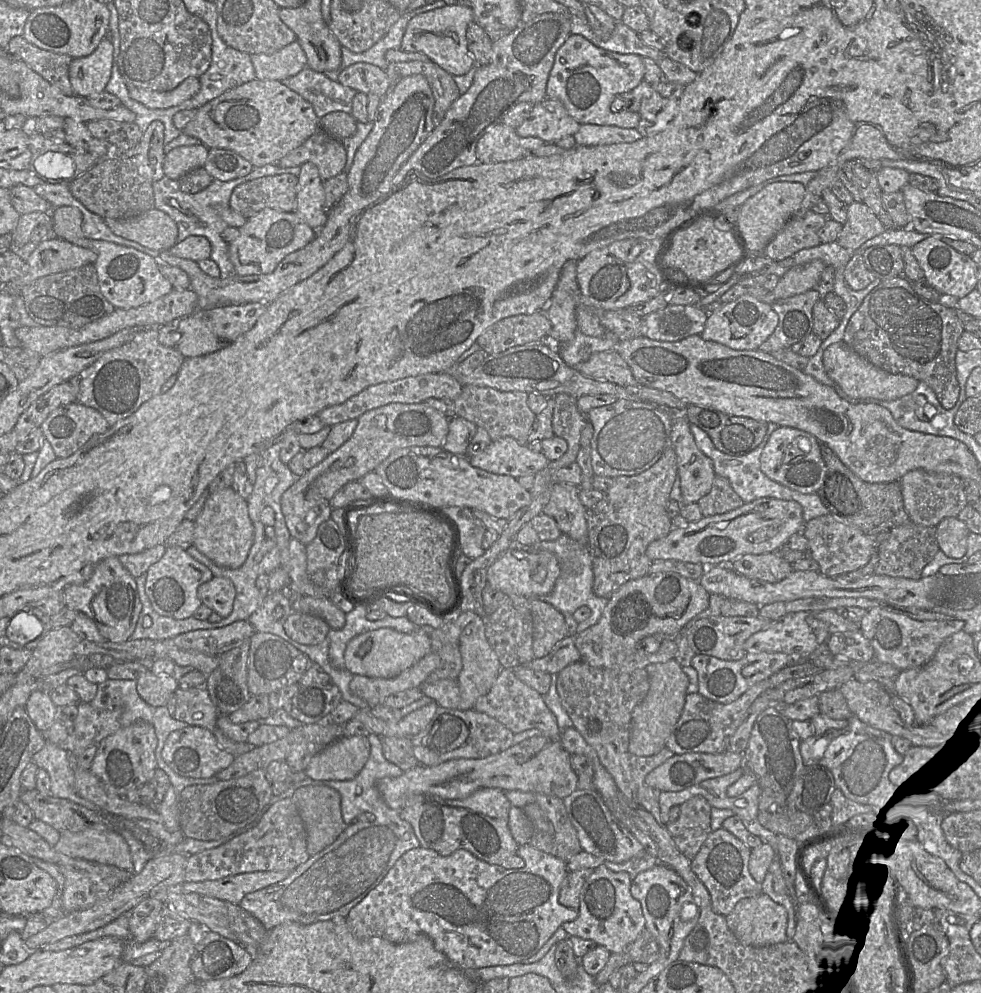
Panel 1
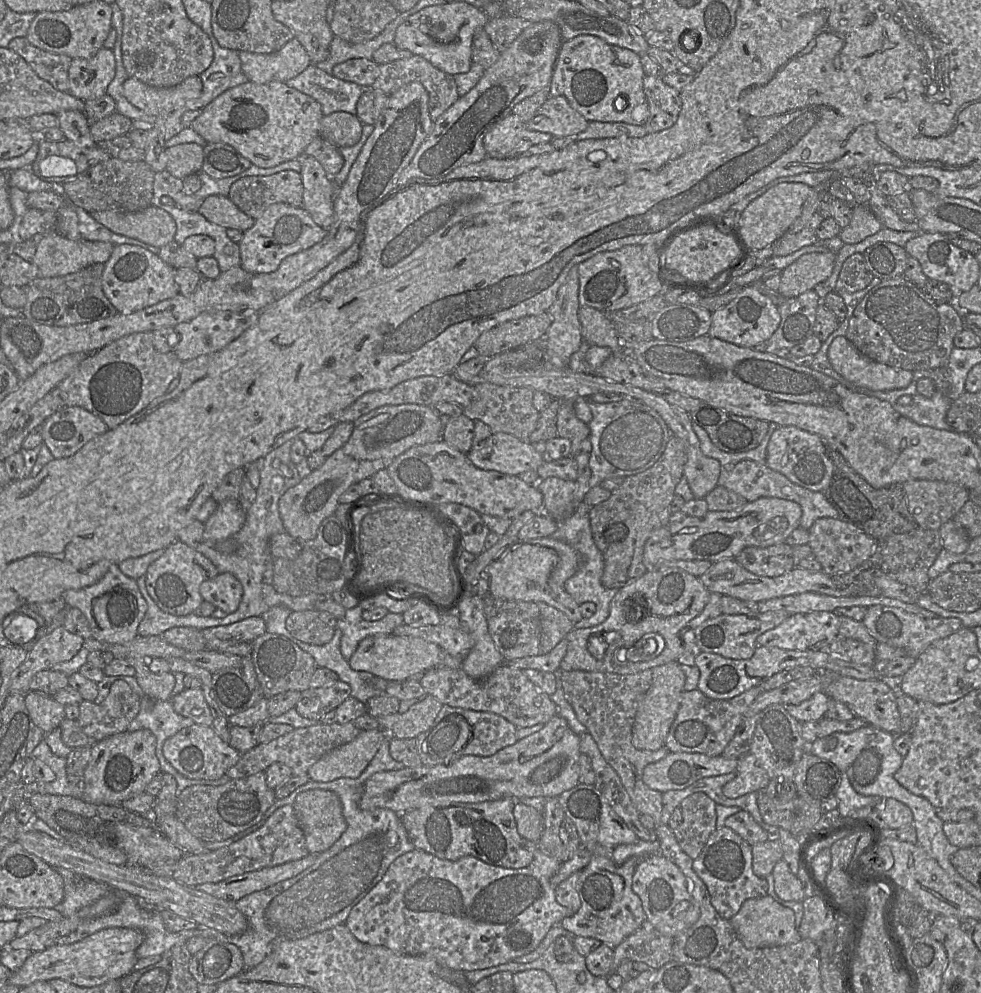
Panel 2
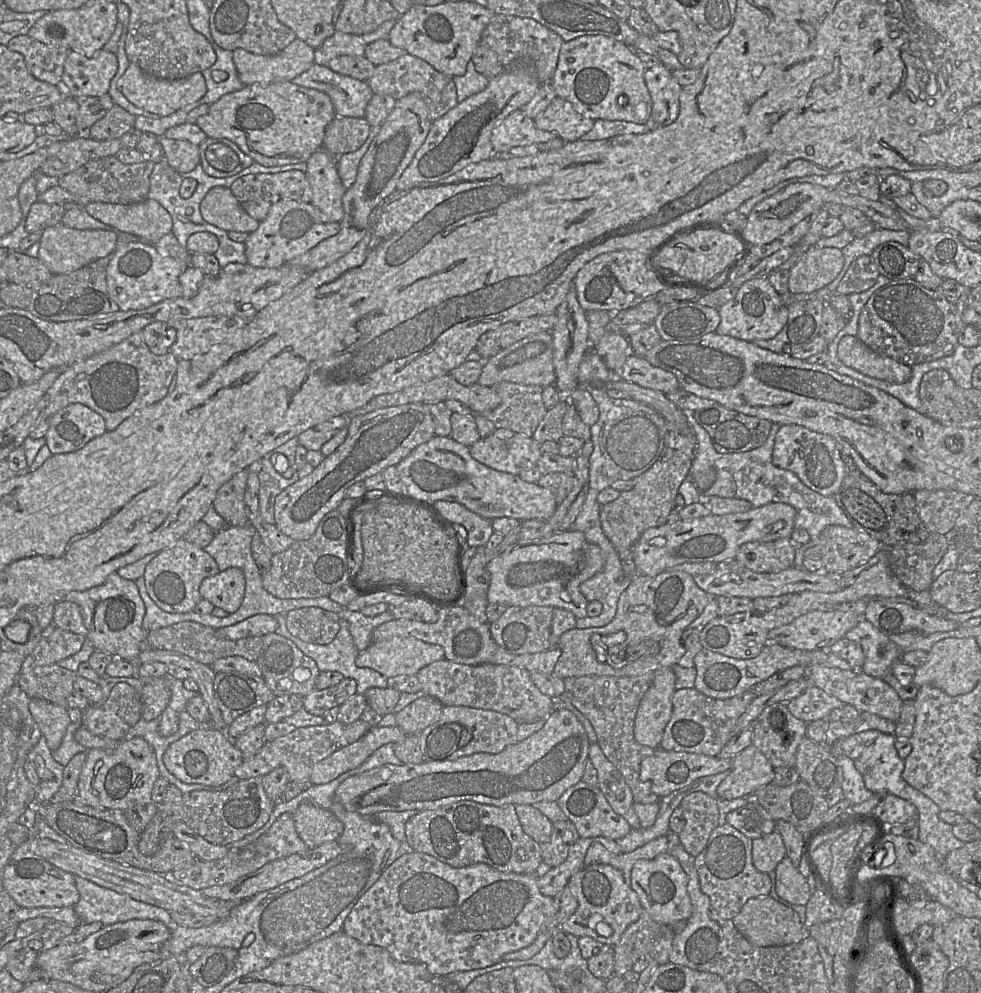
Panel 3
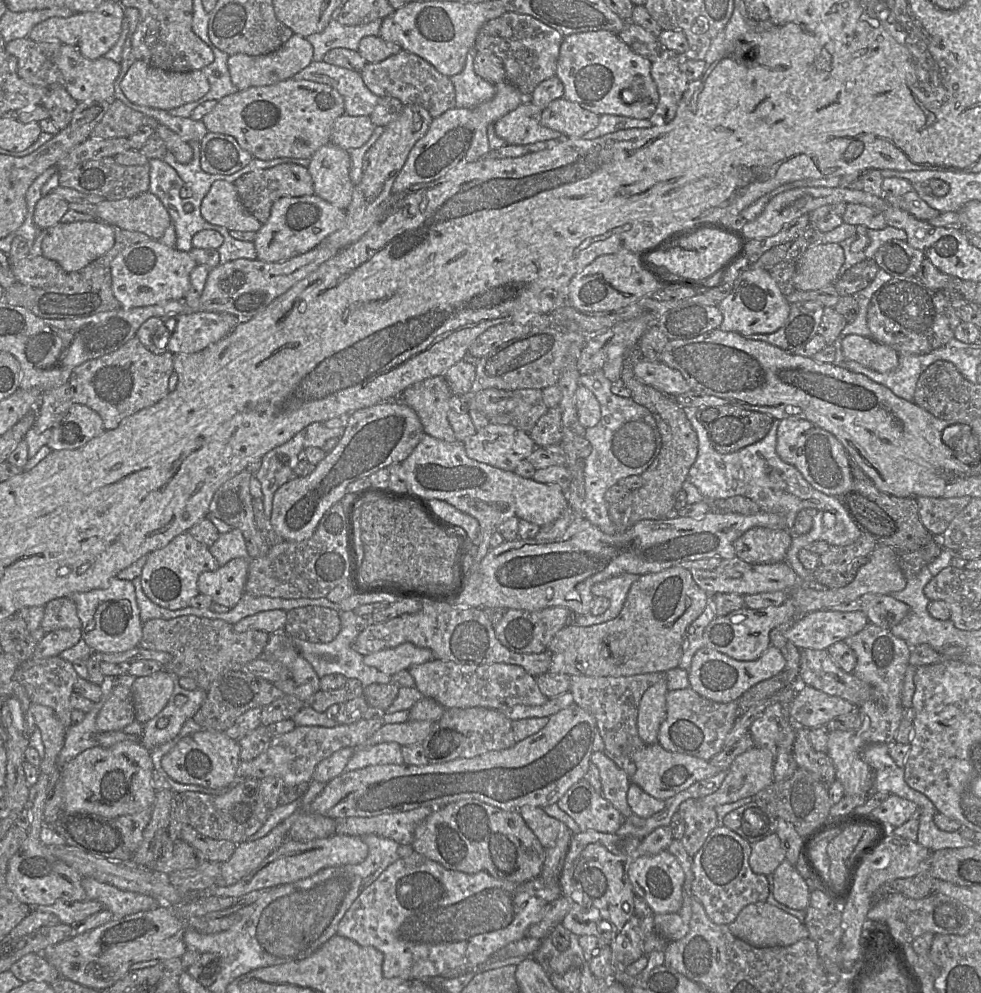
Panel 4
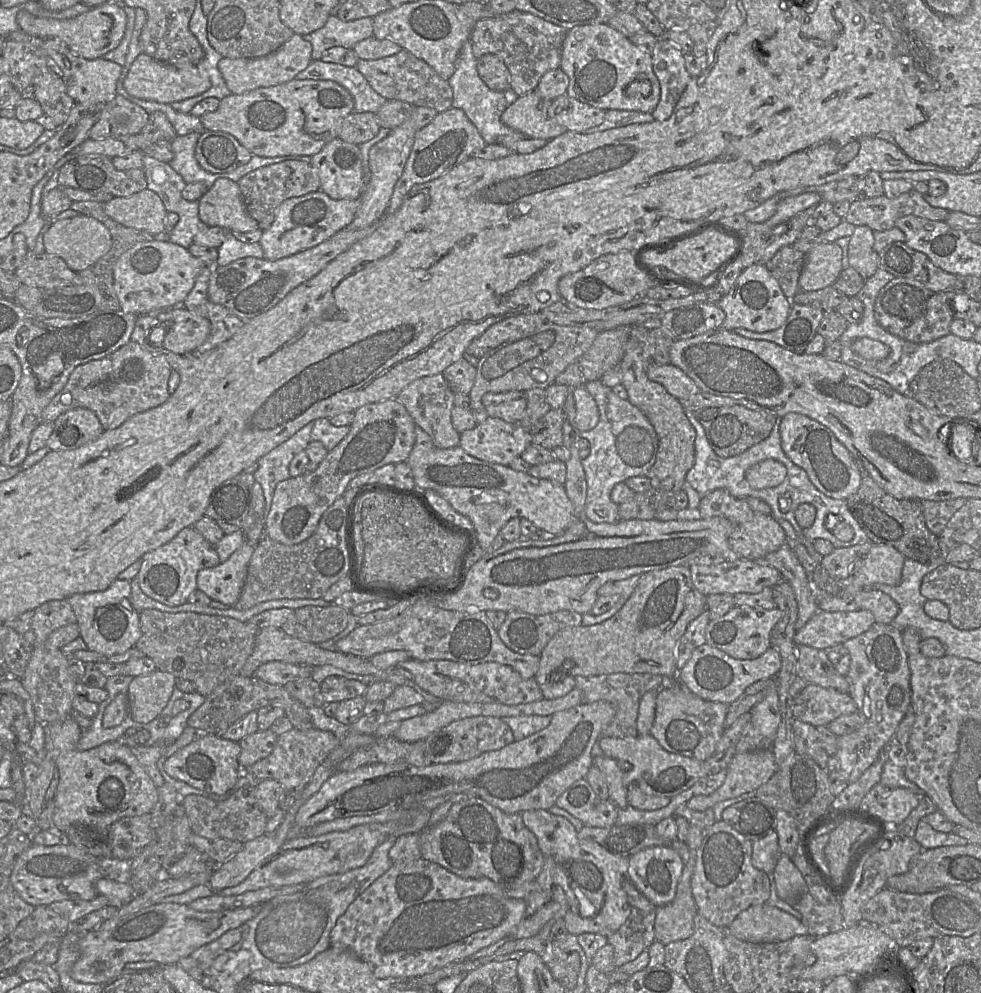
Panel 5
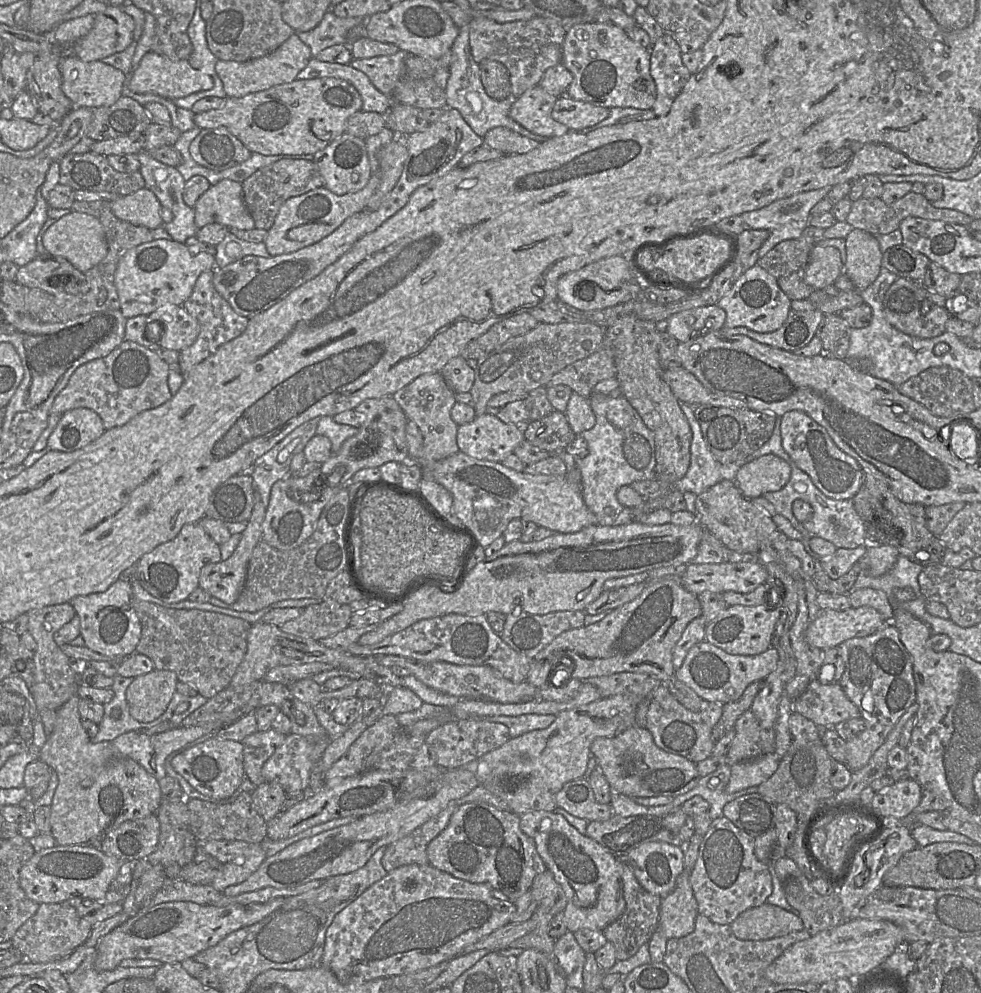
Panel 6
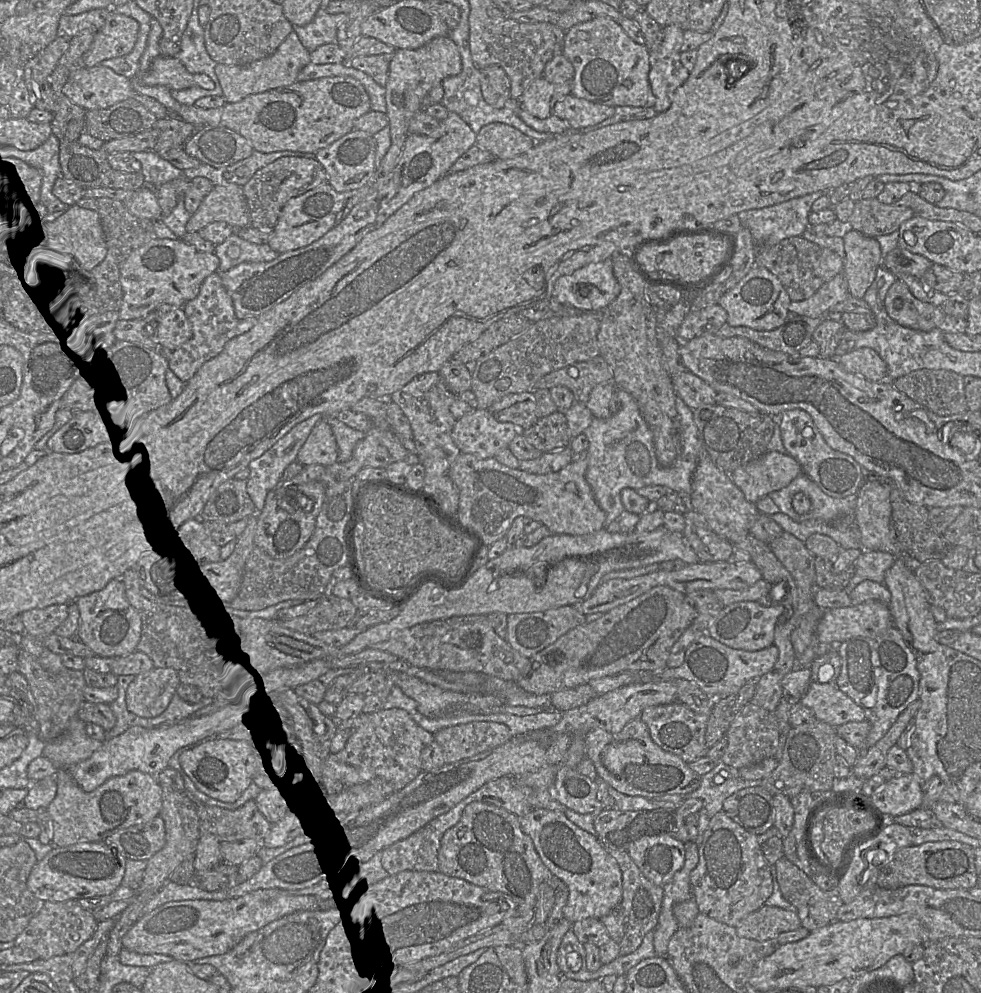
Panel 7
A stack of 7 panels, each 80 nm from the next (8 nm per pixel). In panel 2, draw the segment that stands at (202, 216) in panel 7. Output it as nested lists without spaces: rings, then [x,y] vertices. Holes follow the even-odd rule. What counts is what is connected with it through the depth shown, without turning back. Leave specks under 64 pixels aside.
[[[208,196],[200,207],[200,213],[211,223],[243,233],[255,223],[255,219],[242,212],[228,196]]]

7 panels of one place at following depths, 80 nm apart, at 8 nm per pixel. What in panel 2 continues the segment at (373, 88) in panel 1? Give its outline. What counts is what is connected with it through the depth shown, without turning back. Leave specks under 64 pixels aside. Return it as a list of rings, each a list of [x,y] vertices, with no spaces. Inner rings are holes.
[[[349,59],[335,65],[332,75],[344,81],[354,82],[364,89],[370,89],[379,76],[379,65],[372,59]]]

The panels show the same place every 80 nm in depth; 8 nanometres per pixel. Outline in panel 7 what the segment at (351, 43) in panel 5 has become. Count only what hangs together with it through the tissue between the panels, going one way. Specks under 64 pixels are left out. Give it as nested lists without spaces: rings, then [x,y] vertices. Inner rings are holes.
[[[319,8],[313,20],[305,26],[293,25],[302,45],[311,53],[319,46],[337,43],[338,28],[347,20],[348,14],[330,14]]]

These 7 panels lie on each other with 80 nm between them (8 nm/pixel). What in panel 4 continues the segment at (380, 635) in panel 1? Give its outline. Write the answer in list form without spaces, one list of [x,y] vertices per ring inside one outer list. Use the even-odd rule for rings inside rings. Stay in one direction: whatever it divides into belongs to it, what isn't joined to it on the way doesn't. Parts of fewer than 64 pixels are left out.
[[[409,642],[363,656],[365,665],[374,667],[389,676],[433,659],[434,654],[430,649],[417,647]]]

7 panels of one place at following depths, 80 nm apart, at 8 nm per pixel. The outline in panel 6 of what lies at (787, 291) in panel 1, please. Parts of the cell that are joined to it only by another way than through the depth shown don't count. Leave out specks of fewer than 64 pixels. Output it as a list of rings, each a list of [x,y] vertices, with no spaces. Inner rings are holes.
[[[813,246],[804,280],[814,290],[823,290],[834,284],[844,272],[840,251],[832,246]]]

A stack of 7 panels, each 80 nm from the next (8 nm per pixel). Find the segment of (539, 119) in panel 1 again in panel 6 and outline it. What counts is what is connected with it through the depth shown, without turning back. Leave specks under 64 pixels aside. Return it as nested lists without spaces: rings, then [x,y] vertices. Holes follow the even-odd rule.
[[[564,94],[556,100],[552,117],[557,122],[566,125],[571,131],[581,131],[605,120],[610,109],[578,101]]]

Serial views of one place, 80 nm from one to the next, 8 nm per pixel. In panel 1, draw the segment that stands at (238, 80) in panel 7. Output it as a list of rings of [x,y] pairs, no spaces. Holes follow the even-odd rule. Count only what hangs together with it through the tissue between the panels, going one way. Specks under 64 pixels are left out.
[[[296,40],[272,54],[252,54],[251,61],[258,80],[283,81],[307,67],[307,57]]]

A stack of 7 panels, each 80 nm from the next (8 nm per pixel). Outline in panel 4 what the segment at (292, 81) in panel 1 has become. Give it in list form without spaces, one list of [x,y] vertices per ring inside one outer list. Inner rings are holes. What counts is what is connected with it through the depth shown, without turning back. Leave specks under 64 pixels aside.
[[[312,61],[295,74],[293,79],[309,80],[333,87],[344,98],[345,114],[349,116],[370,116],[380,99],[367,88],[359,72],[324,61]]]

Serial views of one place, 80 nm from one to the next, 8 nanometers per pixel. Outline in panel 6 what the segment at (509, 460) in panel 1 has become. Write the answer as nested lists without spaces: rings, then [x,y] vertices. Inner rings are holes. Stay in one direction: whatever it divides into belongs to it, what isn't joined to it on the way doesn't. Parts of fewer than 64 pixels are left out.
[[[486,412],[458,426],[457,445],[461,452],[470,457],[502,462],[525,440],[523,427],[504,423]]]

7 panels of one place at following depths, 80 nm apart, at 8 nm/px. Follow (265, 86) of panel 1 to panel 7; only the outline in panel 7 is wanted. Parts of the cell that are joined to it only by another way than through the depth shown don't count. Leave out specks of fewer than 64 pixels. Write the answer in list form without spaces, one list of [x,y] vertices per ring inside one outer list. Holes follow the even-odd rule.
[[[350,76],[323,77],[295,83],[249,95],[237,103],[225,103],[219,108],[203,109],[182,105],[177,117],[194,127],[226,127],[244,138],[253,149],[262,153],[293,151],[316,153],[353,130],[354,121],[371,110],[371,102],[364,86]]]

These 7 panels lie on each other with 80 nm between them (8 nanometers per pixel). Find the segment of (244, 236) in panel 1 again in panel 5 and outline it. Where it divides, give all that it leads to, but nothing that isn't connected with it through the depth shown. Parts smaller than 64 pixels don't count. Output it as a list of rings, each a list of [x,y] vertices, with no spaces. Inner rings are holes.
[[[322,190],[284,200],[276,209],[270,227],[263,231],[259,243],[264,258],[278,260],[314,247],[347,227],[360,205],[357,199],[333,199]]]

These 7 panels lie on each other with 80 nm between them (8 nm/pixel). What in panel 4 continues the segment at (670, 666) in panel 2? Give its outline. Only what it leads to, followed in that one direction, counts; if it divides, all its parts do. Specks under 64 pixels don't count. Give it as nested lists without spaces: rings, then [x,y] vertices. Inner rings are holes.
[[[665,673],[661,679],[643,694],[638,711],[637,731],[646,744],[657,742],[659,727],[666,715],[666,694],[668,692]]]

